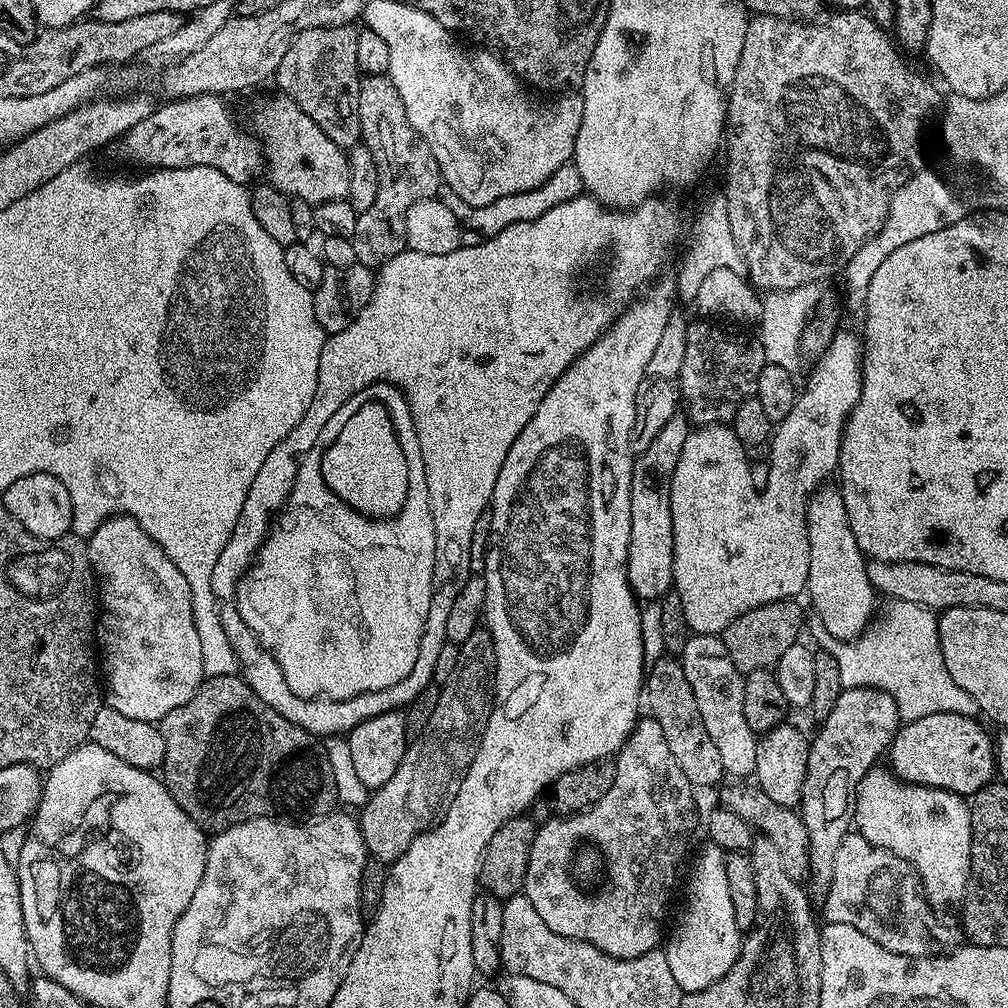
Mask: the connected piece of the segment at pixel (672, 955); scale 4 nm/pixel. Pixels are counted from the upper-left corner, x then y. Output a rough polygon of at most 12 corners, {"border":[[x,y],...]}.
{"border":[[708,842],[663,949],[681,993],[740,957],[726,853]]}

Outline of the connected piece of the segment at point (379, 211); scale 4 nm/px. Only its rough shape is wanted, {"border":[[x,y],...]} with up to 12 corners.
{"border":[[389,76],[358,90],[378,198],[350,238],[361,265],[405,251],[406,214],[442,187]]}

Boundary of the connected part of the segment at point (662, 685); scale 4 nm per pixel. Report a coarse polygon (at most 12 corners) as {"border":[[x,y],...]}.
{"border":[[679,659],[646,672],[646,708],[697,789],[726,773]]}

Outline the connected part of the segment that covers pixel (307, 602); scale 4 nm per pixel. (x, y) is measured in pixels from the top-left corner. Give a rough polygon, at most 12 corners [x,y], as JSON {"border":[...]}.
{"border":[[396,386],[392,484],[344,512],[304,460],[289,552],[235,605],[307,700],[402,682],[430,614],[434,518]]}

